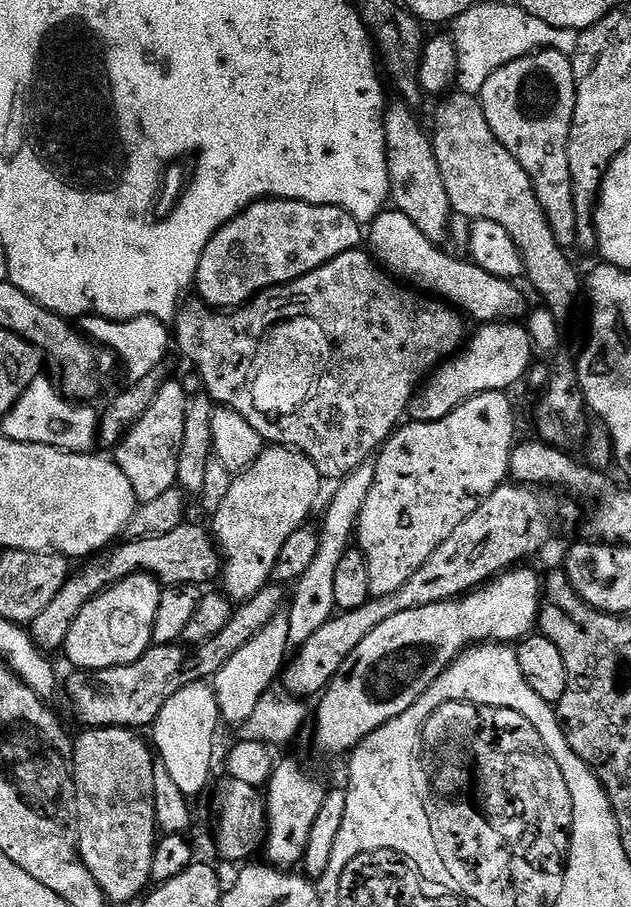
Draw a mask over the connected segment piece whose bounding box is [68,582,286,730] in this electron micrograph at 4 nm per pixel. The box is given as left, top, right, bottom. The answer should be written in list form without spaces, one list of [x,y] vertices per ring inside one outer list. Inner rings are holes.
[[[269,582],[258,594],[243,601],[233,611],[232,620],[226,622],[222,634],[204,644],[195,645],[187,656],[185,645],[157,644],[143,652],[134,662],[123,664],[117,668],[98,668],[95,670],[76,670],[68,680],[68,696],[76,707],[76,716],[84,723],[85,729],[90,728],[130,728],[144,730],[156,723],[158,714],[178,690],[188,684],[211,681],[262,630],[275,616],[281,615],[286,604],[286,592],[279,583]]]

